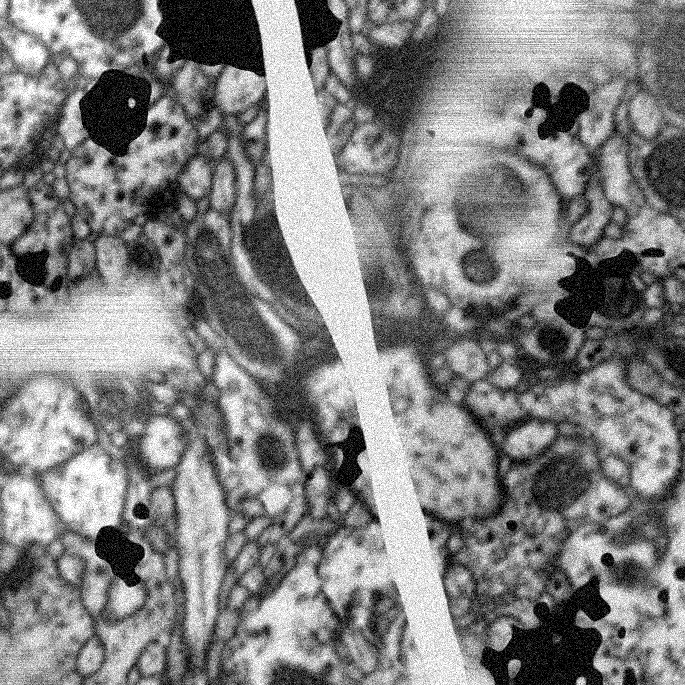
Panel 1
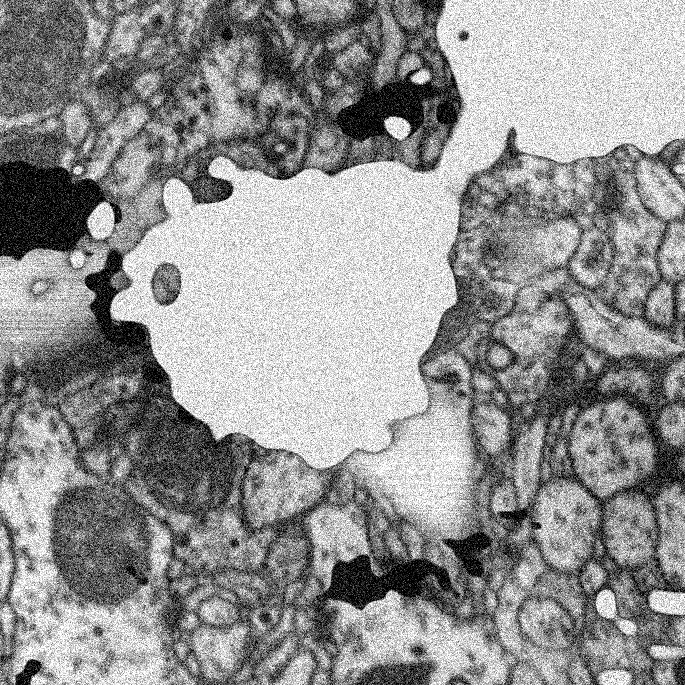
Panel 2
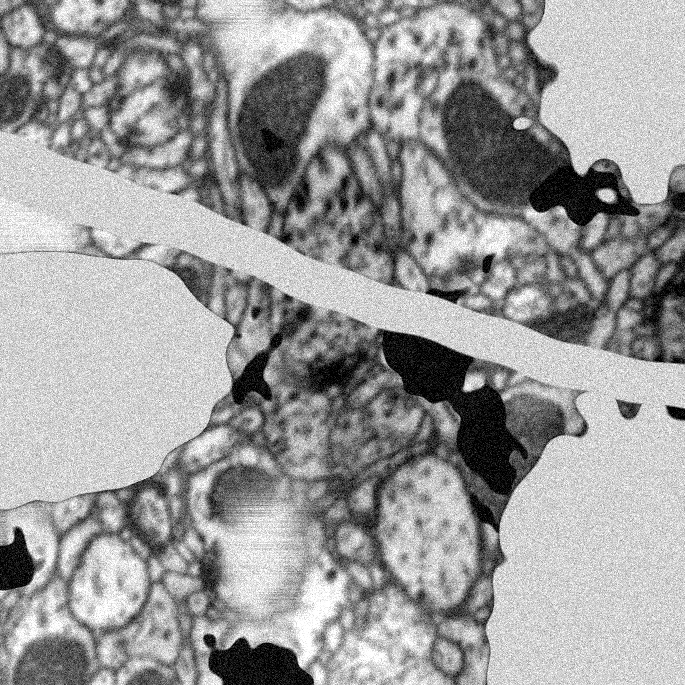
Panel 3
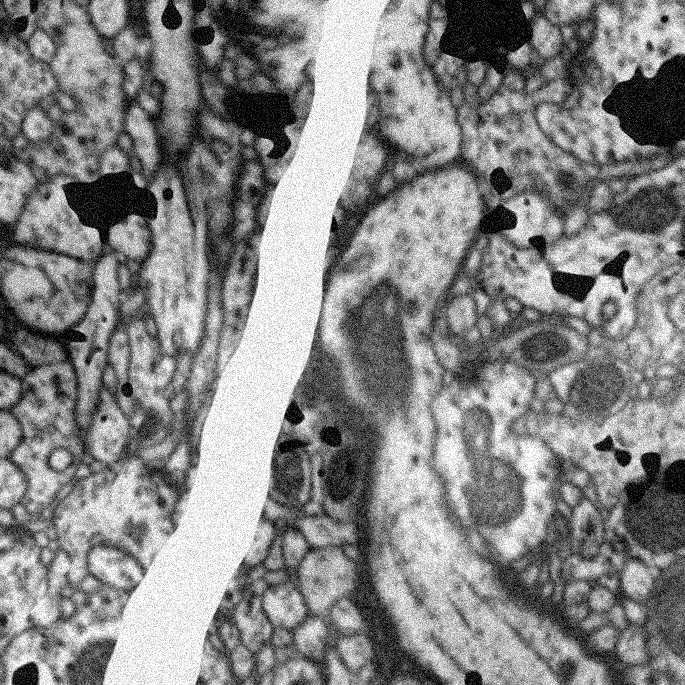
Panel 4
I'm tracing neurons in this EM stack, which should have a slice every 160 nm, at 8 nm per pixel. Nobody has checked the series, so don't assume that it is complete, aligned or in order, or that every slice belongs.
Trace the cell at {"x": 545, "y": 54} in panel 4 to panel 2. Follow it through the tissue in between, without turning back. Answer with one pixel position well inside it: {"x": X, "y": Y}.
{"x": 221, "y": 652}

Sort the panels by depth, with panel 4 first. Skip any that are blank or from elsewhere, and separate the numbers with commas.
4, 1, 2, 3

